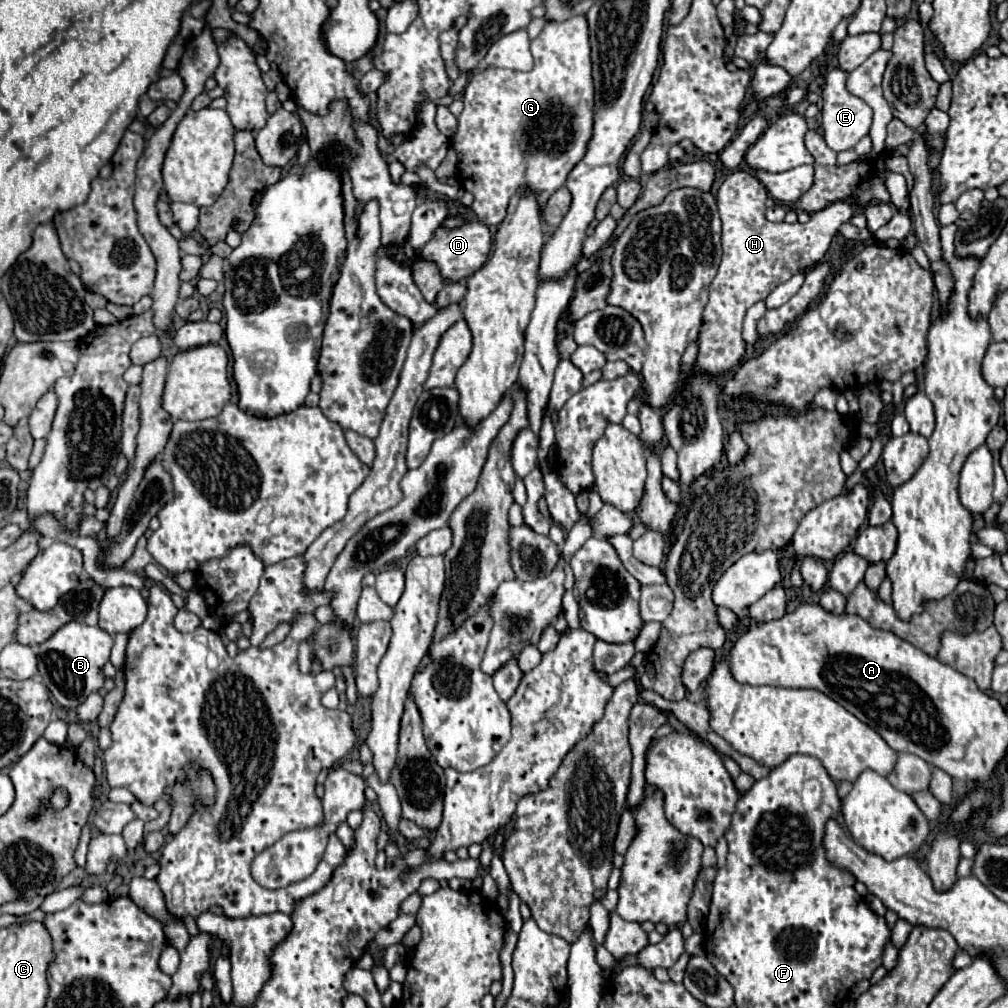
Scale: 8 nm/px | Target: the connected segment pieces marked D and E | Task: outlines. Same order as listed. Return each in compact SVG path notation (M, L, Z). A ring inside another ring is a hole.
M451 215L435 231L435 237L423 247L421 259L435 261L437 267L441 269L445 283L451 283L451 281L461 281L461 279L473 275L487 261L489 249L491 249L491 233L489 233L487 225L483 225L479 221L467 221L467 219L461 219L457 215Z
M831 69L825 77L825 89L823 89L823 109L821 109L821 127L823 127L823 137L827 141L827 145L839 153L839 151L851 151L855 149L855 145L869 135L869 127L871 127L871 119L873 119L873 111L871 107L851 95L845 89L845 79L847 73L843 69Z

